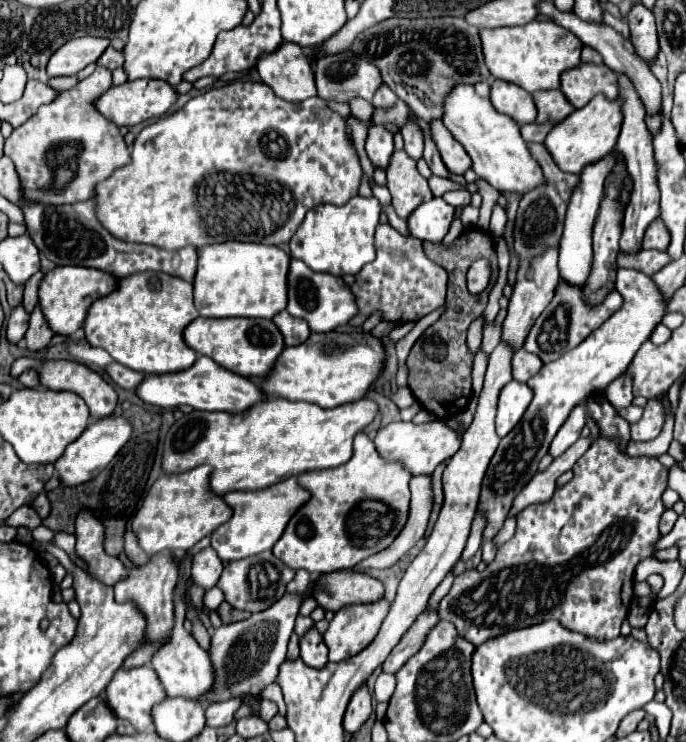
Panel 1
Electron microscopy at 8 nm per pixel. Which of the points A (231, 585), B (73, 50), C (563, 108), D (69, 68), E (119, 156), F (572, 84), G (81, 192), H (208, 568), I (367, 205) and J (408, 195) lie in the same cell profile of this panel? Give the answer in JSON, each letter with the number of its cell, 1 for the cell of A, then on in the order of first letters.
{"A":1,"B":2,"C":3,"D":2,"E":4,"F":5,"G":4,"H":6,"I":7,"J":8}

